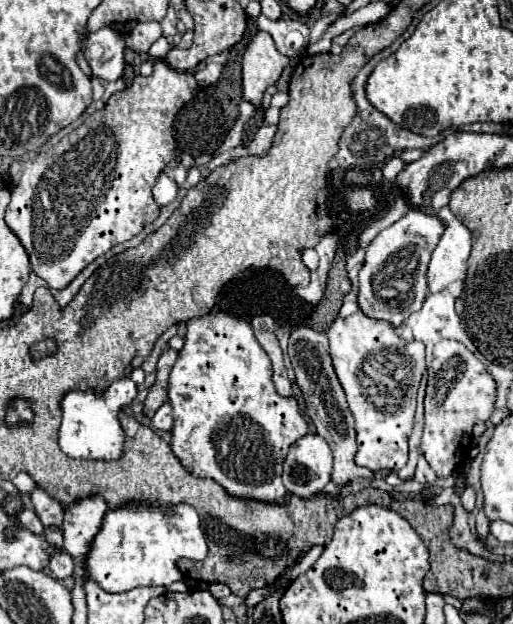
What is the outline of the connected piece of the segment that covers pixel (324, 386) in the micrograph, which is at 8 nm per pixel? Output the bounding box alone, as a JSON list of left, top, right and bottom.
[287,326,373,486]

